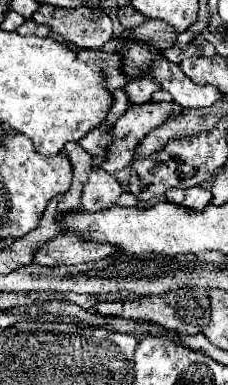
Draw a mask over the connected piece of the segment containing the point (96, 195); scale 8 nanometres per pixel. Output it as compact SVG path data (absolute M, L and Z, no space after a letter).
M93 168L89 172L89 180L83 186L81 202L87 212L97 212L113 206L121 192L123 188L109 172L105 172L103 168Z

